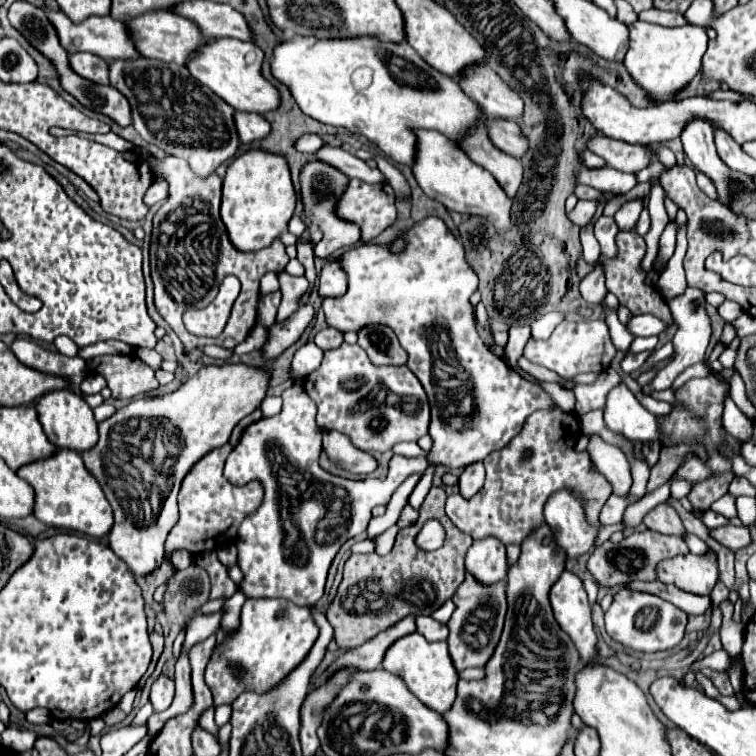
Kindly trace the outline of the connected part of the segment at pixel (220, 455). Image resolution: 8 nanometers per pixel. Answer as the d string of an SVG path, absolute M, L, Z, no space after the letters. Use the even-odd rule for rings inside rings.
M229 443L219 449L213 449L183 479L183 485L179 491L179 519L171 529L165 545L167 559L173 549L187 549L191 553L203 553L203 551L215 549L219 545L219 539L223 539L225 535L227 535L227 543L233 543L239 521L243 521L247 513L253 513L261 505L263 489L257 481L251 481L243 487L235 487L223 477L223 465L231 449L233 447Z

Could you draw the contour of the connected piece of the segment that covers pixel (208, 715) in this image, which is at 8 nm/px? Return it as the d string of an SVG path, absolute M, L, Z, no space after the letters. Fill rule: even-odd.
M207 709L207 711L201 715L199 725L201 725L201 727L207 731L207 733L211 733L213 737L219 737L219 727L217 727L217 723L215 723L215 719L213 719L211 709Z

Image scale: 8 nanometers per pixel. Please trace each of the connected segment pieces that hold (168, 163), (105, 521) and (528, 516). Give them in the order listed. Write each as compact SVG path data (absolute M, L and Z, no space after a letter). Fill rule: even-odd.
M167 157L165 161L159 161L157 171L169 183L169 199L153 217L151 277L155 283L155 307L161 313L161 317L173 327L173 331L177 333L177 337L183 341L187 349L205 347L205 345L221 345L233 349L249 335L249 331L255 325L257 319L255 309L259 301L261 277L267 271L283 271L285 265L289 263L285 245L281 241L275 241L271 247L261 249L259 253L239 253L231 245L225 233L225 225L219 217L223 177L217 173L211 173L209 177L199 177L191 171L189 163L179 157ZM227 275L235 275L241 281L241 295L233 305L225 331L217 339L199 341L199 337L191 335L185 329L181 315L189 307L209 305L217 297L219 285Z
M57 449L51 457L23 465L17 471L17 475L29 481L29 485L35 489L33 515L41 523L49 527L59 527L59 529L81 531L97 539L107 535L107 529L111 529L111 521L113 521L111 505L105 499L105 493L99 489L99 483L95 481L95 477L91 477L83 469L83 459L79 457L79 453L71 449Z
M555 409L555 413L533 413L527 419L527 429L523 429L523 433L519 433L519 437L515 437L515 441L511 441L511 445L507 445L507 449L501 449L499 453L491 453L491 457L487 457L485 461L485 469L487 469L487 479L483 489L471 499L467 501L465 497L451 495L451 499L447 499L447 517L467 535L471 535L473 539L485 539L485 537L497 537L501 543L511 543L515 541L515 545L521 545L521 541L541 525L543 521L543 505L545 501L551 497L551 493L563 489L563 487L571 487L575 489L575 495L585 497L587 499L587 517L591 523L597 521L597 515L601 511L601 507L605 505L605 501L611 495L611 485L609 481L595 473L591 467L591 457L587 451L575 451L575 443L579 437L579 421L573 419L573 415Z

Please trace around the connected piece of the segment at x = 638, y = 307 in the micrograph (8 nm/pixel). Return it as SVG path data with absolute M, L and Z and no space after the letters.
M617 233L615 237L617 241L617 255L615 257L607 257L607 255L599 255L597 263L603 267L603 273L607 277L607 289L619 299L619 303L623 307L627 307L633 315L643 315L643 313L651 313L661 317L663 321L671 323L671 311L665 303L665 299L659 295L659 291L653 285L645 285L647 279L647 271L641 269L641 261L645 257L645 241L643 237L635 235L635 233Z

